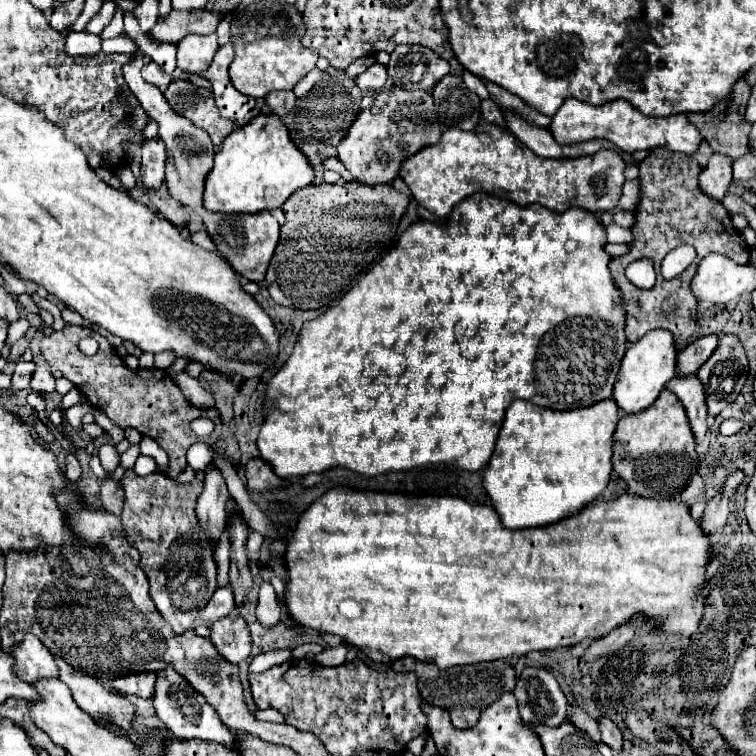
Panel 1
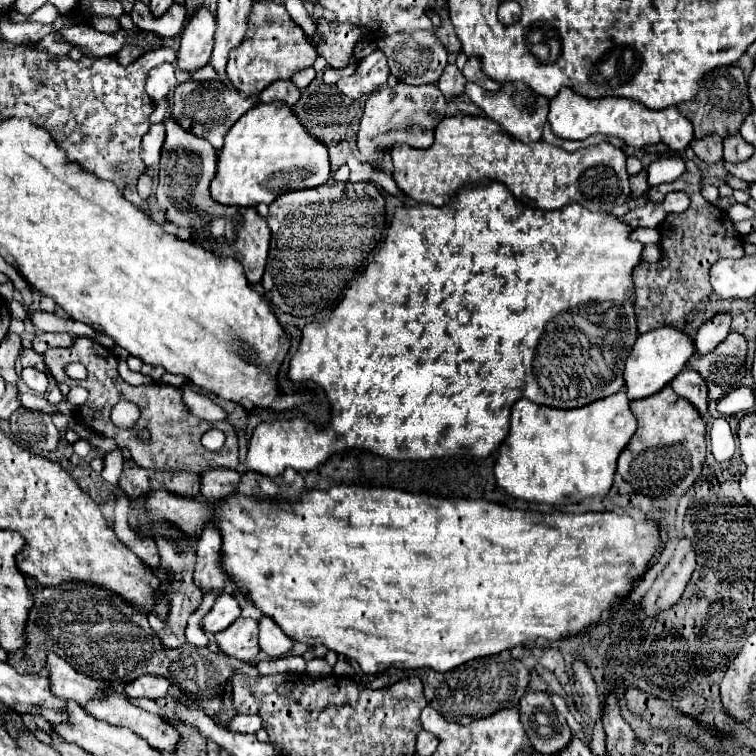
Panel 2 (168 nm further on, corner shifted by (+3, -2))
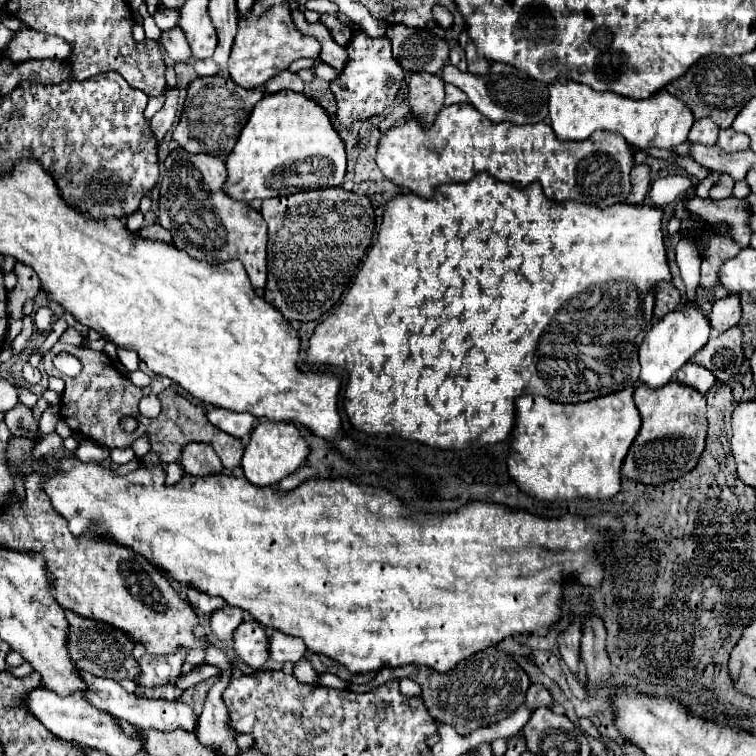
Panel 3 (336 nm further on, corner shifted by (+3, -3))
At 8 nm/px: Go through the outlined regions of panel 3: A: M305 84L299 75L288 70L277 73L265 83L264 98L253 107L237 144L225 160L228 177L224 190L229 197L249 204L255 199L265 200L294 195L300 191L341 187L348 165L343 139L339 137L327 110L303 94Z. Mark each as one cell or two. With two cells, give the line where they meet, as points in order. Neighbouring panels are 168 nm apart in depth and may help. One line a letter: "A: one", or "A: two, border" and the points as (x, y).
A: two, border (302, 92), (285, 88), (266, 94)

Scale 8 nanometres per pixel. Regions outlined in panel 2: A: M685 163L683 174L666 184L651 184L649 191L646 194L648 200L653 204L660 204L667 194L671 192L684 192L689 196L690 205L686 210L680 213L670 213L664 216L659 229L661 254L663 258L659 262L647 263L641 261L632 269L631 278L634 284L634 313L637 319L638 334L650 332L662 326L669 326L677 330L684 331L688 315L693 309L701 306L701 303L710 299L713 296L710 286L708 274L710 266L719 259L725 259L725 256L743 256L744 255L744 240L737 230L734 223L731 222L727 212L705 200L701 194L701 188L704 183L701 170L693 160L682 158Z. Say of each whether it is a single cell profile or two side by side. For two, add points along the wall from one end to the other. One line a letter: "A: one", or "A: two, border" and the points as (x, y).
A: one

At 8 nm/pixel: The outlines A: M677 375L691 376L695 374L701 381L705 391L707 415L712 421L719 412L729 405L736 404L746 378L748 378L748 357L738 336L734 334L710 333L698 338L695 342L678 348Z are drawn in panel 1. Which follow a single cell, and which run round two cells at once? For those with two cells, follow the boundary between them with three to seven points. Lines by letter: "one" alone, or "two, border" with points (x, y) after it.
A: two, border (719, 334), (717, 346), (697, 368), (695, 373)

